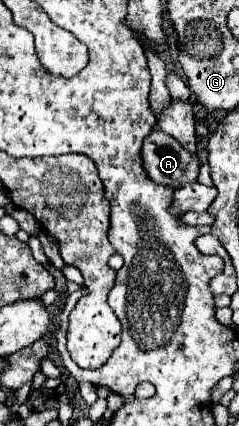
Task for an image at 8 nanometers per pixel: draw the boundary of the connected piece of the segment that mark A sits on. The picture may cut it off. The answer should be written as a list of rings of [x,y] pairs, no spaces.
[[[155,129],[145,137],[141,159],[143,169],[157,185],[181,189],[197,181],[195,169],[199,173],[199,163],[193,163],[193,157],[161,129]]]

